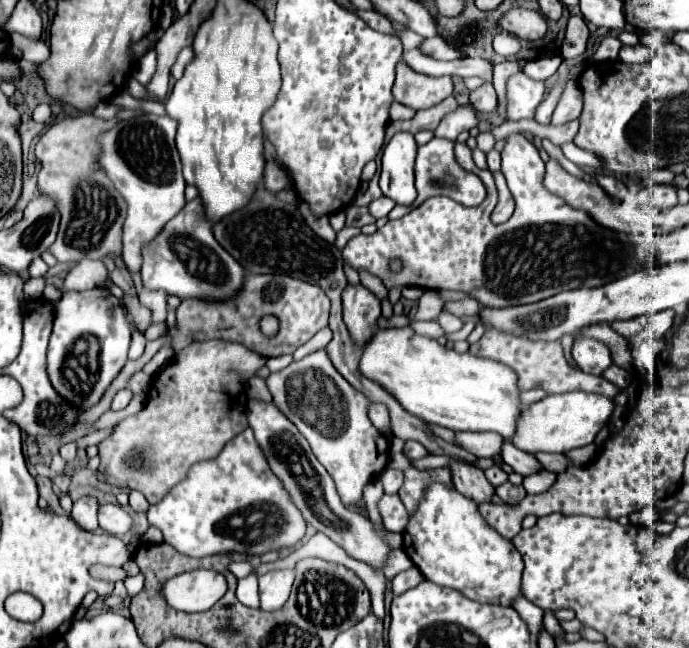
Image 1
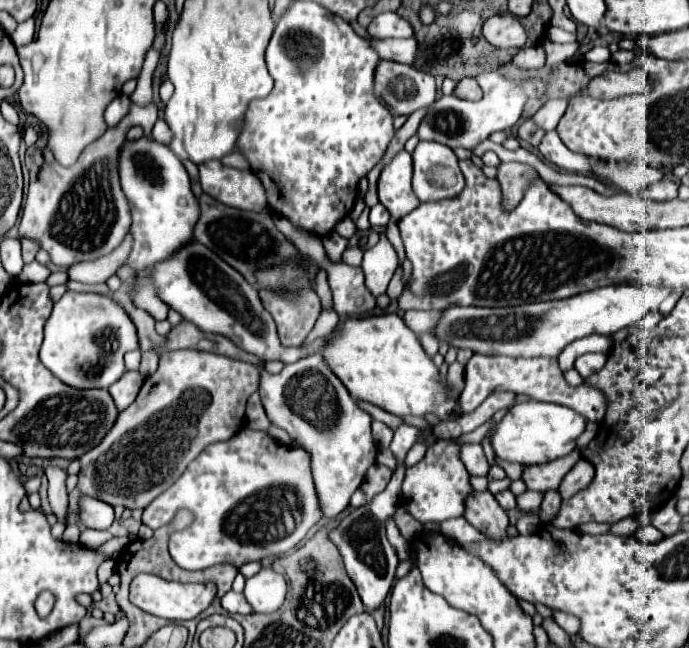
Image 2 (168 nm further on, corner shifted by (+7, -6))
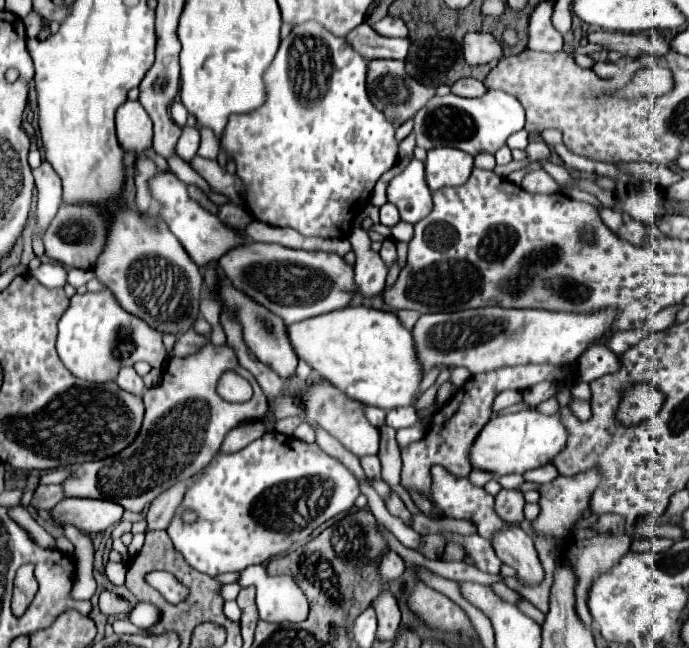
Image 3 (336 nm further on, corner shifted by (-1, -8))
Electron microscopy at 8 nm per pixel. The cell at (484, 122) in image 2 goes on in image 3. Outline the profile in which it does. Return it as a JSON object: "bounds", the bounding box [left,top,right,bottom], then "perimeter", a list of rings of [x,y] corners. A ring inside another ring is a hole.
{"bounds":[413,90,525,156],"perimeter":[[[487,90],[483,98],[461,98],[455,94],[433,96],[415,114],[413,122],[415,122],[413,132],[417,136],[417,146],[425,150],[451,146],[475,156],[481,152],[495,154],[513,132],[523,128],[525,112],[515,96],[501,90]]]}

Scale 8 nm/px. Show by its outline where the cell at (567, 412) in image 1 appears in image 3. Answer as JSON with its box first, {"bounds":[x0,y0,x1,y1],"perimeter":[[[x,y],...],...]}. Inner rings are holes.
{"bounds":[471,410,569,476],"perimeter":[[[521,410],[515,414],[493,416],[487,426],[477,436],[477,442],[471,448],[471,464],[473,468],[489,470],[495,476],[503,476],[509,472],[523,474],[531,468],[545,466],[553,462],[553,458],[563,452],[567,444],[569,430],[561,420],[561,412],[543,414],[539,410]]]}

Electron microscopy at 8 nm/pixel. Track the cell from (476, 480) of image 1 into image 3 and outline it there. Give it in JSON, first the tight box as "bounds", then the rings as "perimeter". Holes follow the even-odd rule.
{"bounds":[491,524,543,586],"perimeter":[[[505,524],[501,530],[497,530],[491,538],[493,550],[497,556],[513,566],[521,578],[527,580],[529,586],[543,580],[543,568],[539,564],[537,550],[533,546],[533,538],[525,534],[519,526]]]}

